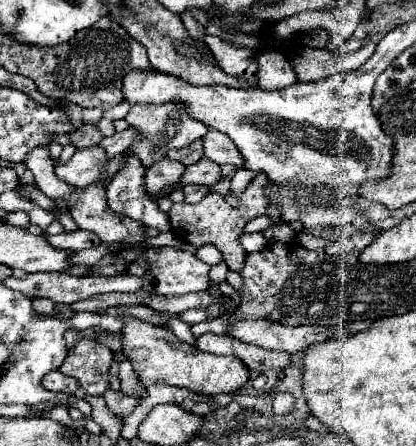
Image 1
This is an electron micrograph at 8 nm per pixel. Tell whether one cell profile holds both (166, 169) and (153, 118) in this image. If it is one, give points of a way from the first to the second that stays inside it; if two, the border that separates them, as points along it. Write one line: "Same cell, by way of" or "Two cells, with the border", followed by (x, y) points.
Two cells, with the border (146, 169), (153, 166), (155, 162), (160, 162), (163, 158), (167, 157)

